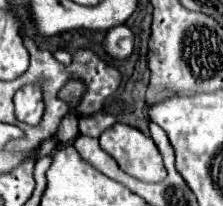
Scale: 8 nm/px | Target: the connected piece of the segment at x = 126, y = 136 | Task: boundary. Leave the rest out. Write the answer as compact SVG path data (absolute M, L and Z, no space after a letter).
M116 123L106 129L98 141L128 175L140 181L162 181L166 177L166 169L154 141L138 129Z

